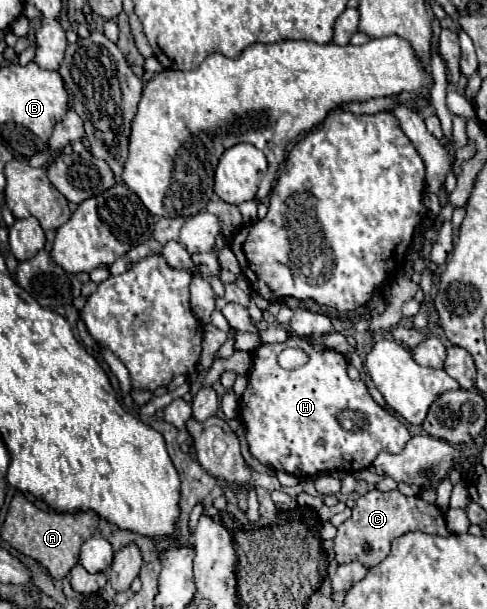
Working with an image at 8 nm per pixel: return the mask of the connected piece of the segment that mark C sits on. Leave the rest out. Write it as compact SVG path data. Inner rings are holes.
M371 489L355 501L353 515L343 525L337 527L337 535L333 539L335 559L339 565L359 561L365 567L373 567L389 555L391 541L409 531L423 531L441 537L451 535L451 531L445 525L443 513L433 503L427 503L421 497L407 497L397 489L395 491Z

